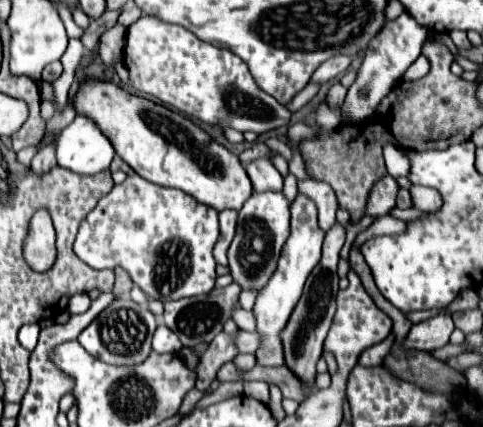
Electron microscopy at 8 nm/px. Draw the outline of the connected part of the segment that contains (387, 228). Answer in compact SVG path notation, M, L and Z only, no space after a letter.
M389 214L387 216L379 216L379 218L373 220L373 224L367 230L357 234L353 246L361 246L369 238L375 238L375 236L381 236L381 234L399 234L403 230L405 230L405 222L403 220L397 220L397 218L389 216Z

